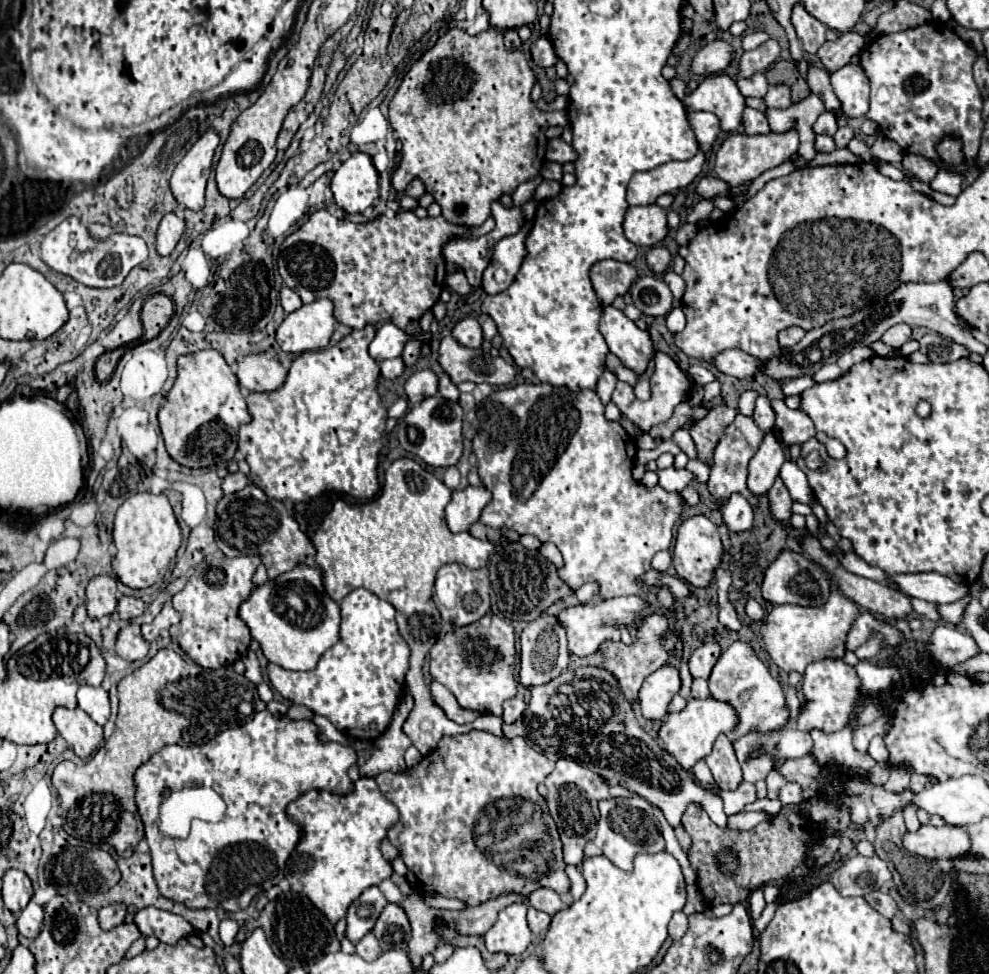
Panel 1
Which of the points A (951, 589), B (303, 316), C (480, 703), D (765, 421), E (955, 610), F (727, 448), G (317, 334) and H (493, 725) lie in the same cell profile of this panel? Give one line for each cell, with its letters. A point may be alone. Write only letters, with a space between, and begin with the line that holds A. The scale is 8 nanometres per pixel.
A
B G
C
D
E
F
H

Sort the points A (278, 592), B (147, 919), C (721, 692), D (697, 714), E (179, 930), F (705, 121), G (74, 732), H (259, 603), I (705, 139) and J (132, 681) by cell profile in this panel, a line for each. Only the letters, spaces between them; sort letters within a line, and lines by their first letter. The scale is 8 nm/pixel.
A H
B E
C
D
F I
G
J

